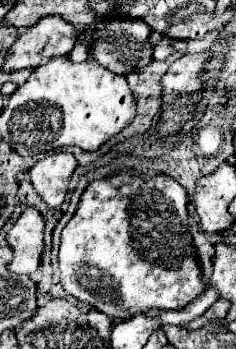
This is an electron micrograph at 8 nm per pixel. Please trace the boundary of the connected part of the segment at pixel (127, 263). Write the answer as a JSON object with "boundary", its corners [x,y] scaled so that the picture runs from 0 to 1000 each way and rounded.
{"boundary":[[[521,490],[470,513],[394,519],[343,559],[326,610],[258,668],[250,771],[267,828],[369,868],[377,880],[445,897],[479,920],[530,920],[597,891],[725,891],[775,885],[818,857],[860,845],[869,805],[835,748],[835,713],[801,662],[801,570],[784,542],[708,501],[648,513]]]}

